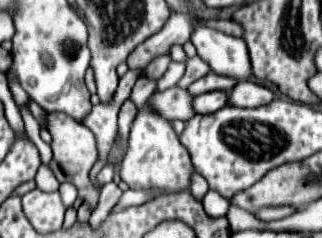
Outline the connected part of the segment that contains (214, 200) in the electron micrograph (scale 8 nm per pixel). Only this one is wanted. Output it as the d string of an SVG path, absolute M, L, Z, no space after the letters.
M210 188L210 190L206 192L206 196L202 198L202 204L204 204L204 210L206 210L210 216L214 216L214 218L226 216L226 214L228 214L228 208L230 208L230 202L228 202L222 194L212 192L212 188Z

